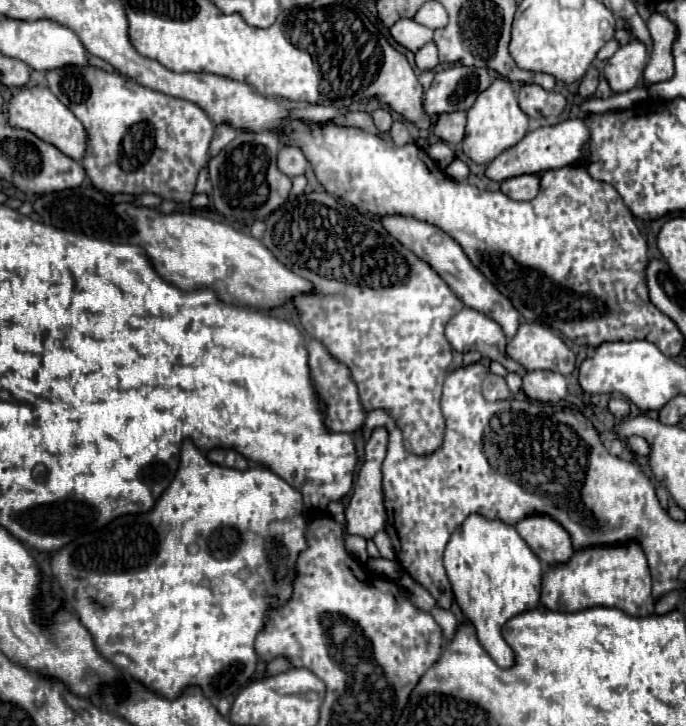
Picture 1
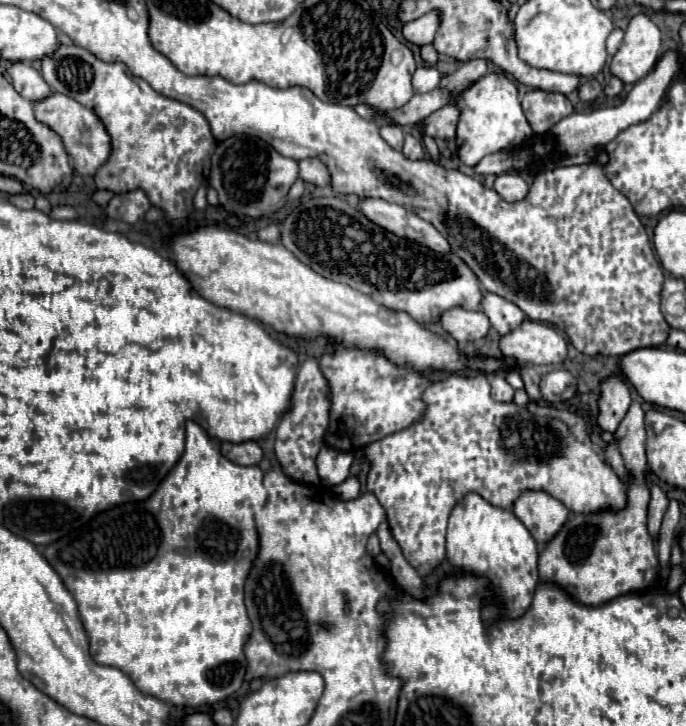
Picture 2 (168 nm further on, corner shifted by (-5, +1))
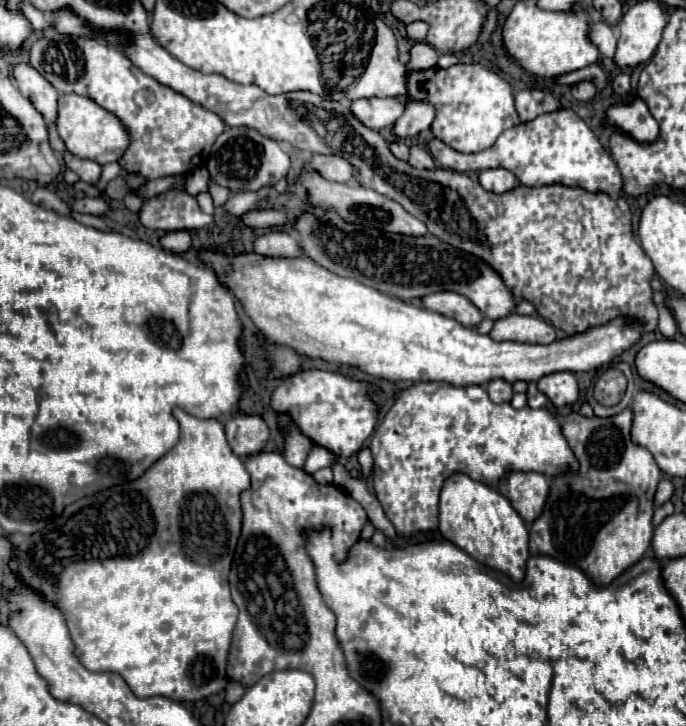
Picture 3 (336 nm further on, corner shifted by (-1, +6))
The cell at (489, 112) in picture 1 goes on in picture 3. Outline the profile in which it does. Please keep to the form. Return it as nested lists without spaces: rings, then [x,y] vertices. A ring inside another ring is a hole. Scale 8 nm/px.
[[[456,64],[448,70],[430,68],[408,74],[408,96],[428,100],[436,108],[432,132],[438,140],[458,152],[480,152],[490,148],[502,130],[518,126],[512,86],[482,64]]]

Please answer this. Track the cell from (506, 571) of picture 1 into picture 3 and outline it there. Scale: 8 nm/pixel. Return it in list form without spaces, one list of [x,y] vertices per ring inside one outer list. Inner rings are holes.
[[[452,474],[440,492],[440,534],[480,564],[508,574],[514,582],[524,580],[526,562],[530,558],[528,528],[508,498],[494,488],[484,486],[464,474]]]

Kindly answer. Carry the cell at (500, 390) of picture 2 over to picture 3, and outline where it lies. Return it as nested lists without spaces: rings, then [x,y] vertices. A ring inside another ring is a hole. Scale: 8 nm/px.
[[[496,378],[496,382],[488,384],[488,394],[492,398],[492,402],[500,404],[500,402],[510,402],[512,398],[512,384],[510,382],[500,382],[500,378]]]

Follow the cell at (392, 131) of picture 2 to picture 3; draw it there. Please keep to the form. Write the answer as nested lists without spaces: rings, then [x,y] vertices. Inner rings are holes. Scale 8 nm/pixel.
[[[392,140],[390,142],[390,152],[400,160],[408,160],[408,144],[404,140]]]

